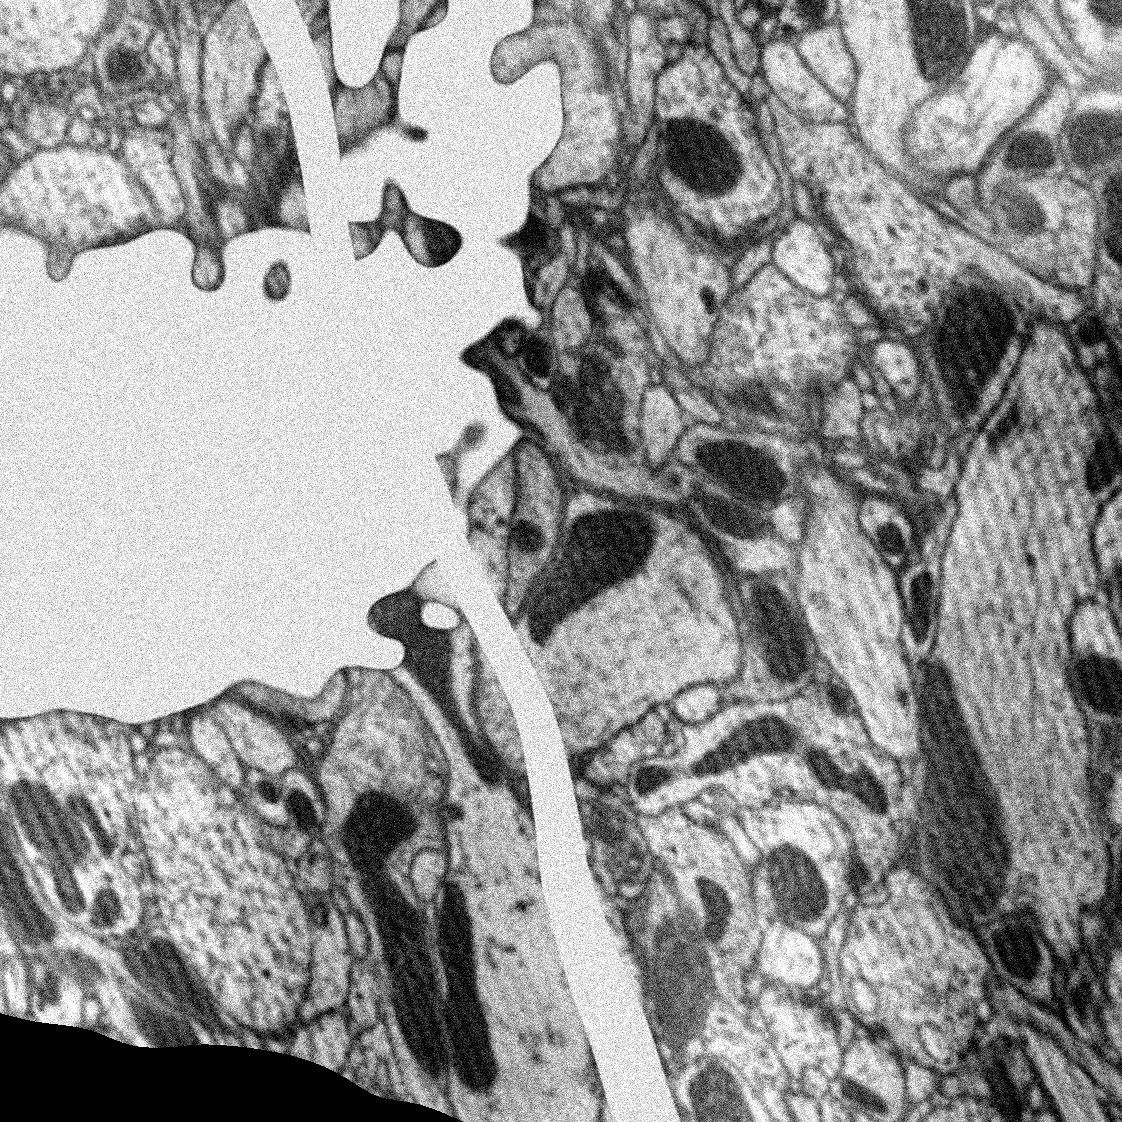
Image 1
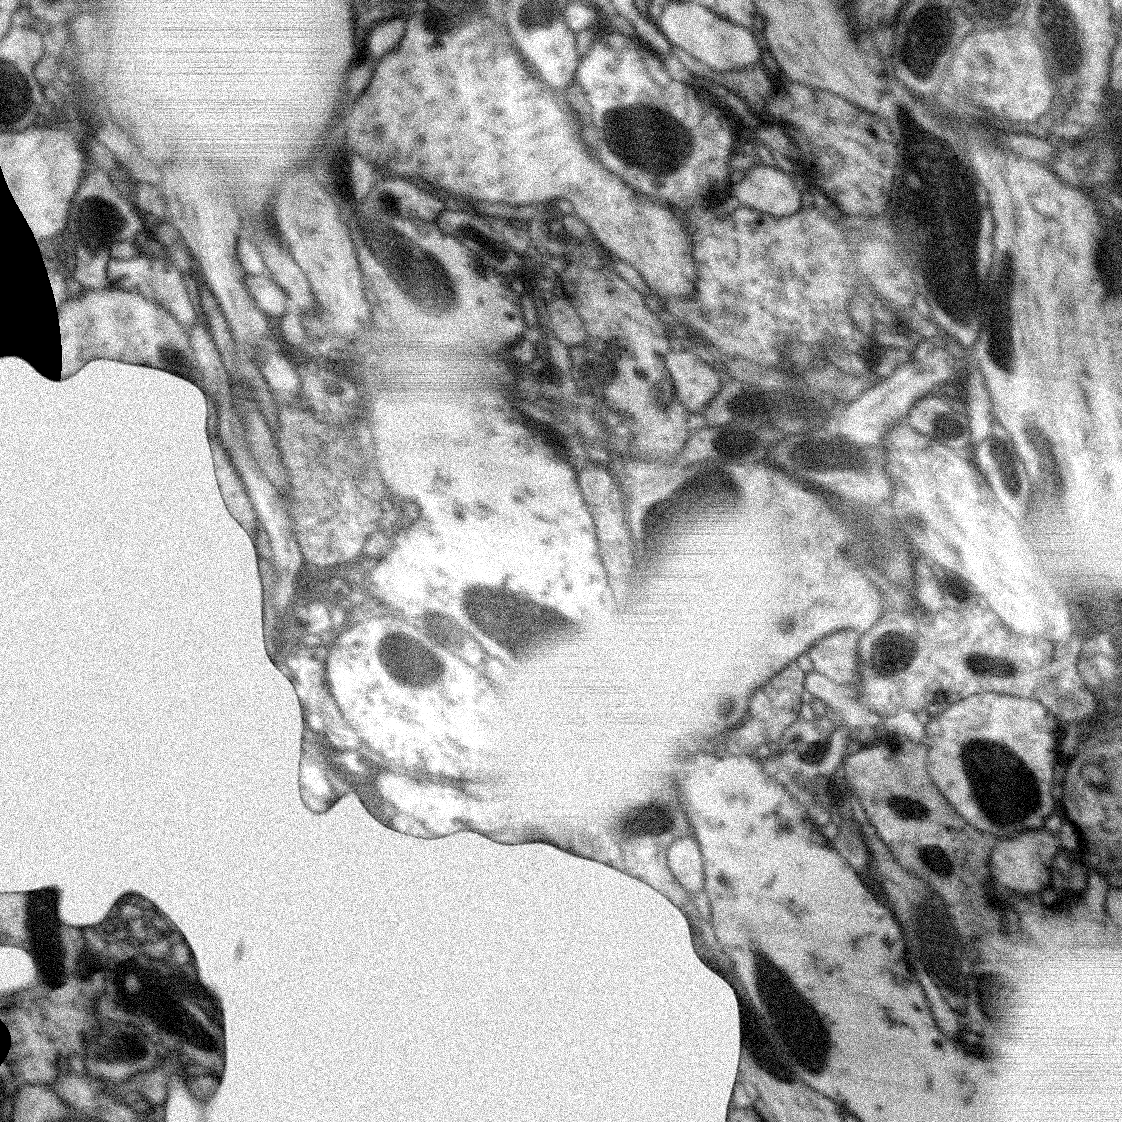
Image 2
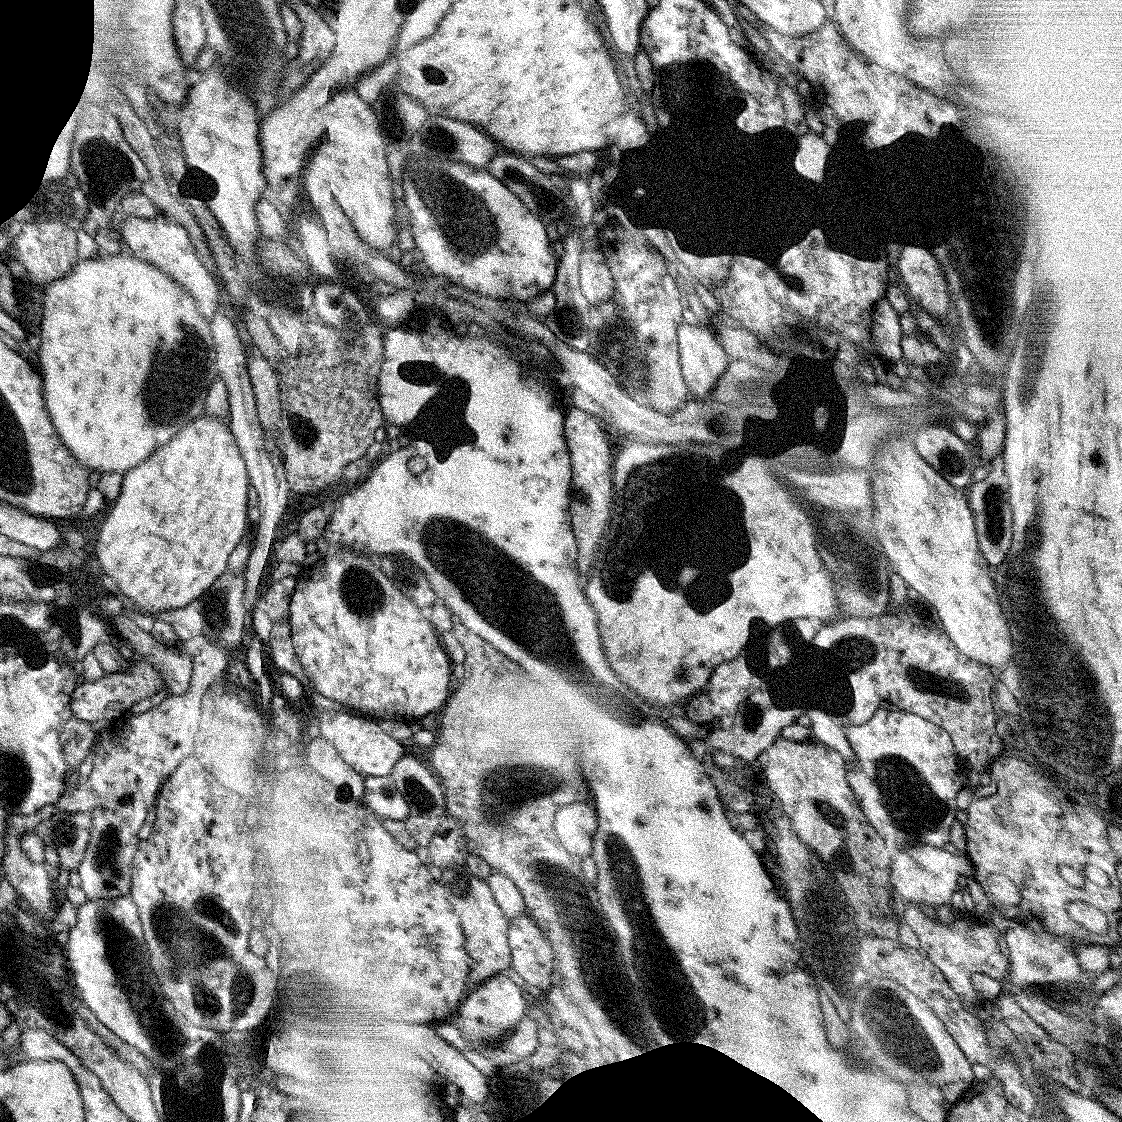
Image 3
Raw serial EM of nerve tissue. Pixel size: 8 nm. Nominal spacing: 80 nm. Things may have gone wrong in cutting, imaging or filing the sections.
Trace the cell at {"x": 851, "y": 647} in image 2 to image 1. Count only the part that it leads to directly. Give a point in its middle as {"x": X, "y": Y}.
{"x": 695, "y": 705}

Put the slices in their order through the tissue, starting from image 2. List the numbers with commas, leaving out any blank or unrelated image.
2, 3, 1

